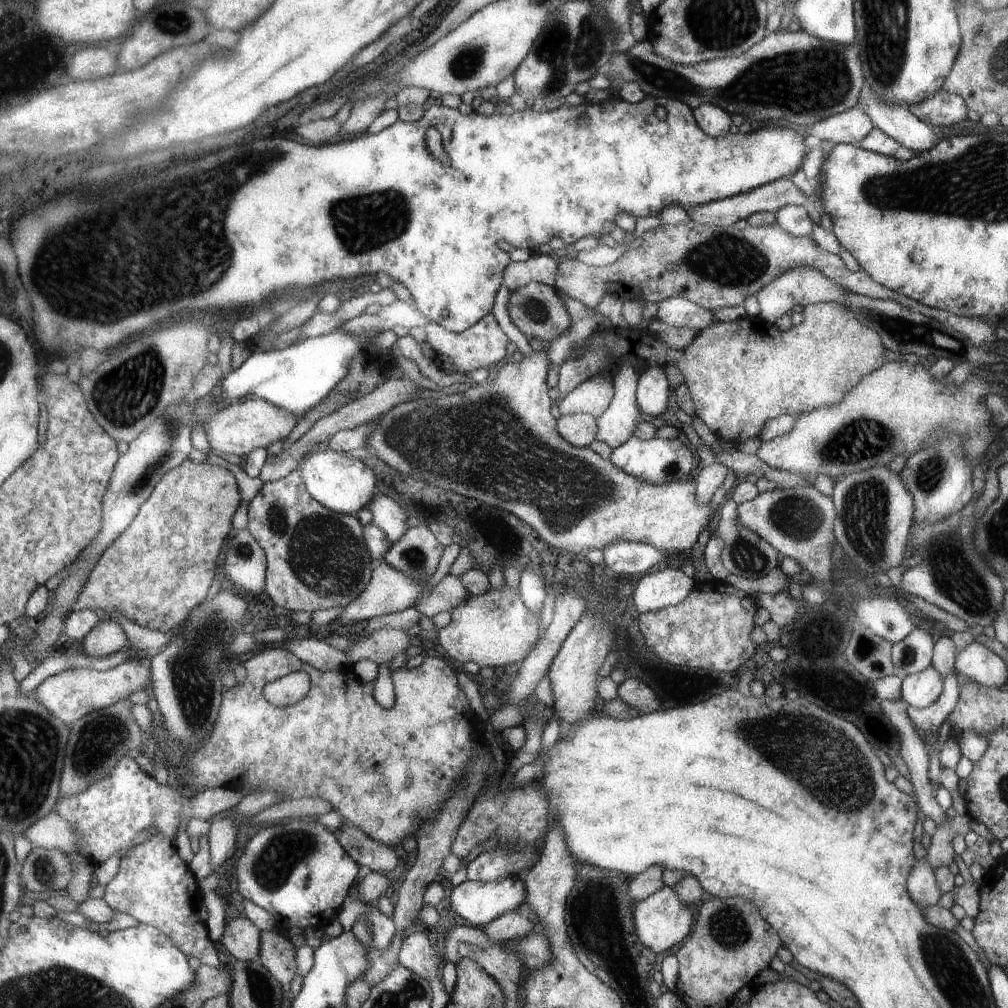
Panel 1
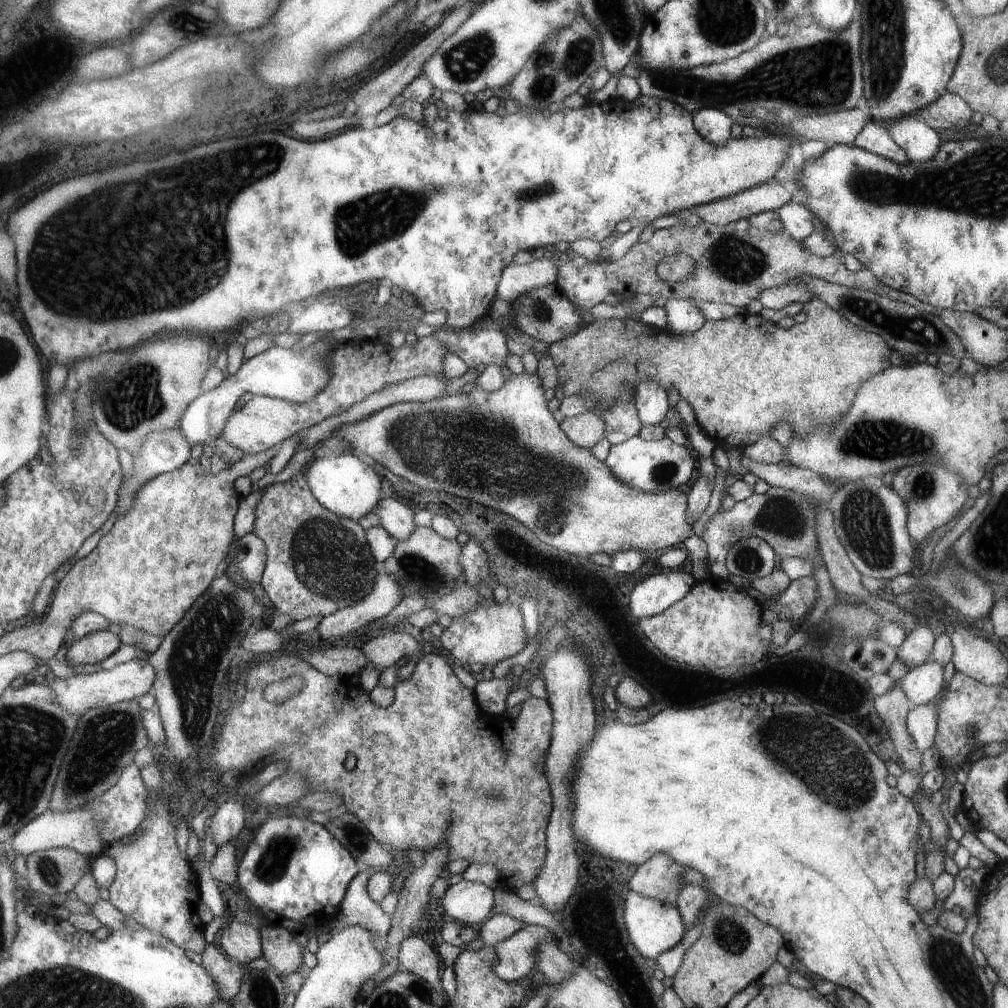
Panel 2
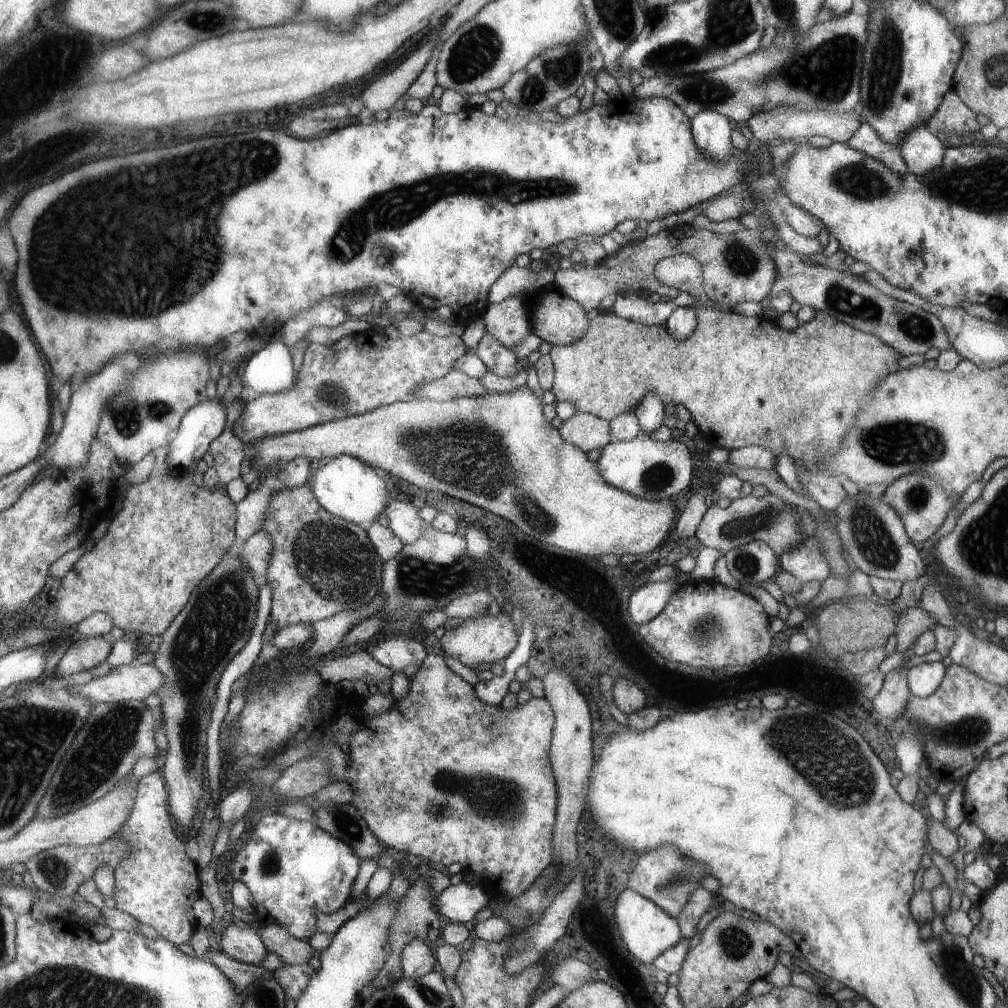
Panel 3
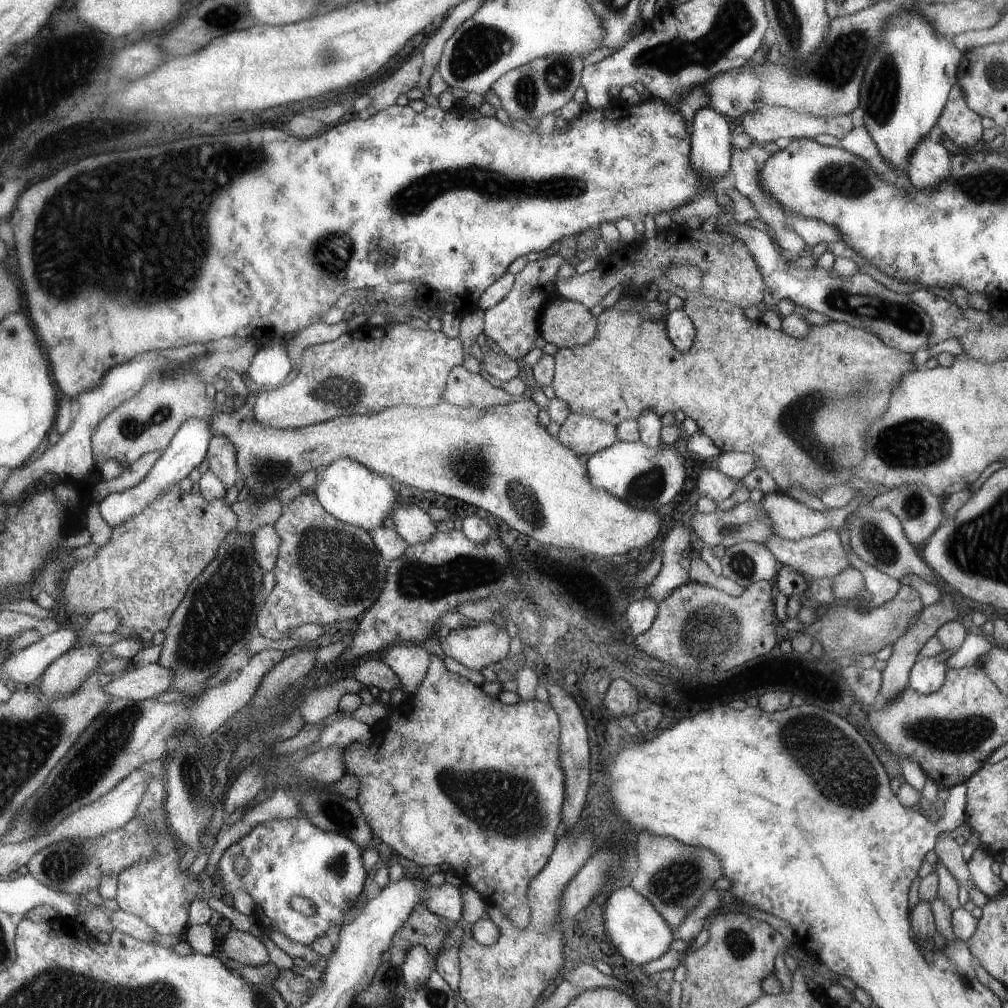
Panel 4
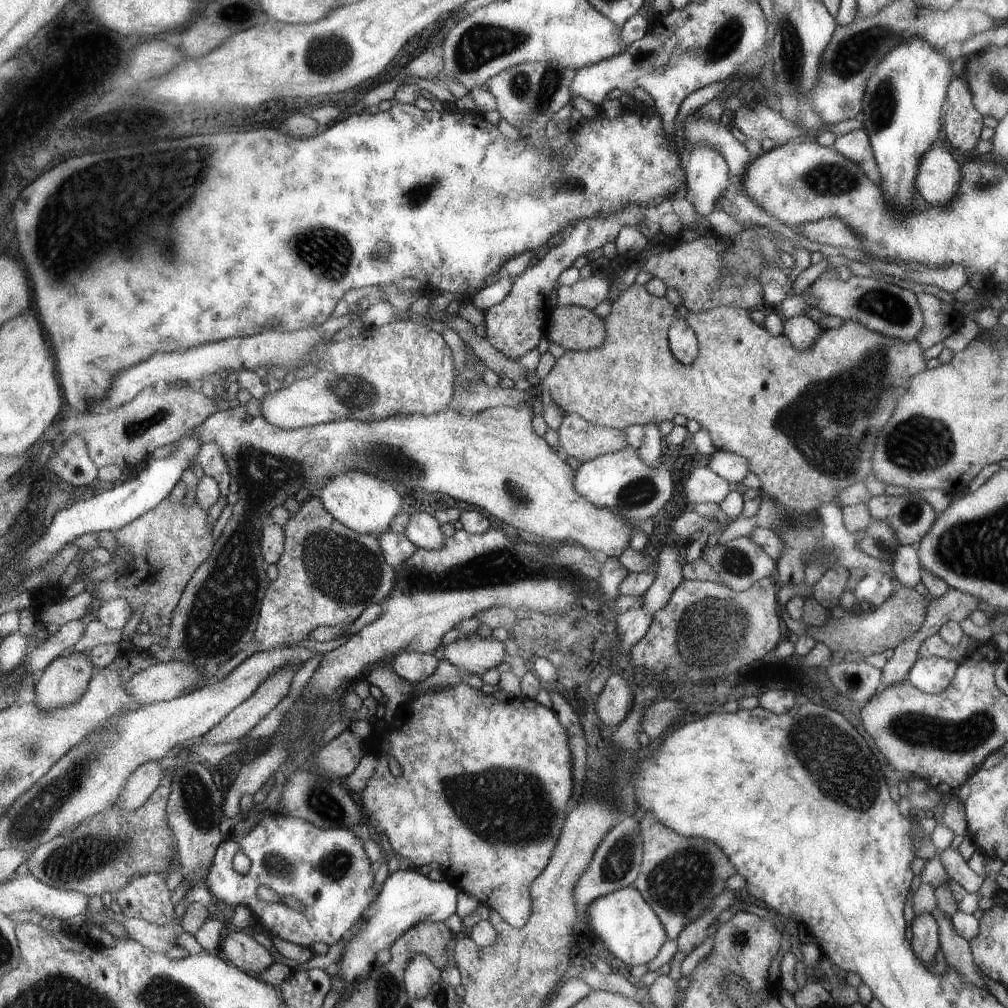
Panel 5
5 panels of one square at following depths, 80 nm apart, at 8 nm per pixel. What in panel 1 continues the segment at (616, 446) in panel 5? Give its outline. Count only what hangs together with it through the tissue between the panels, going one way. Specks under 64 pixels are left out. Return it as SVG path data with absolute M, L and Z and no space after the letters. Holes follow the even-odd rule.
M587 413L561 416L558 420L559 434L575 447L586 447L597 439L597 419Z

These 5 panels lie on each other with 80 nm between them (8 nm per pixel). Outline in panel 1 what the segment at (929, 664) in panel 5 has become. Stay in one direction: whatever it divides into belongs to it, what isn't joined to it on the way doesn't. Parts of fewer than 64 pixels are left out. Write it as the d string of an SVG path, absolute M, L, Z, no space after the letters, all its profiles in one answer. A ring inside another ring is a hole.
M933 666L902 679L899 698L913 708L931 706L942 692L942 678Z

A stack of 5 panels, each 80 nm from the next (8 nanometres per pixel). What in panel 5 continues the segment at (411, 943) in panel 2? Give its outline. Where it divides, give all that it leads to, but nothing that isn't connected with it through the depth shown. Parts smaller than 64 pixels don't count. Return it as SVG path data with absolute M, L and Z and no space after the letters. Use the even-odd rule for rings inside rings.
M416 955L406 970L406 990L409 1003L422 1001L431 991L434 984L443 981L442 970L427 958L427 955Z

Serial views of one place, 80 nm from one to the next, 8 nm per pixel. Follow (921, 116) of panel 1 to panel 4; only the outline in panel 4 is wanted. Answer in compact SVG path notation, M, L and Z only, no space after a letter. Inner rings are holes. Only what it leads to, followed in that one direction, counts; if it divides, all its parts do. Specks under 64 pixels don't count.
M954 83L948 94L946 108L938 118L935 128L937 133L946 134L957 146L969 146L981 138L980 116L967 106L957 83Z

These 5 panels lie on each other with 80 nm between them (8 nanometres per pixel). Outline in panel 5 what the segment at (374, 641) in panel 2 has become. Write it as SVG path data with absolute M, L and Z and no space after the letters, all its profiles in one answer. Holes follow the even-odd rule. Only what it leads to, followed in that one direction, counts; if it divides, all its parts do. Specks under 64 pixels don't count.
M407 651L393 658L391 666L410 683L420 683L422 680L431 678L442 665L443 660L430 653L418 653Z

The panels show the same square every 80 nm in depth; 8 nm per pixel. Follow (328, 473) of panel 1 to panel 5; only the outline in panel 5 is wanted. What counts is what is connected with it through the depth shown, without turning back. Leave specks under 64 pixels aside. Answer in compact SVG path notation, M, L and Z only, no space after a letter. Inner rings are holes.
M349 471L335 475L315 492L322 498L326 509L331 511L339 522L357 532L377 538L390 531L391 522L402 512L404 501L402 494L393 487L393 483L363 471Z

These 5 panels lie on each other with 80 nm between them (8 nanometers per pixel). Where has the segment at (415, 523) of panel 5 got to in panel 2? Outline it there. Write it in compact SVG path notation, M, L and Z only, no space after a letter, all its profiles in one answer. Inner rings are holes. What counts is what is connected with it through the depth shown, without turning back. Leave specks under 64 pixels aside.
M383 498L374 513L378 517L379 525L398 541L411 538L415 528L418 528L415 524L415 512L395 498Z

